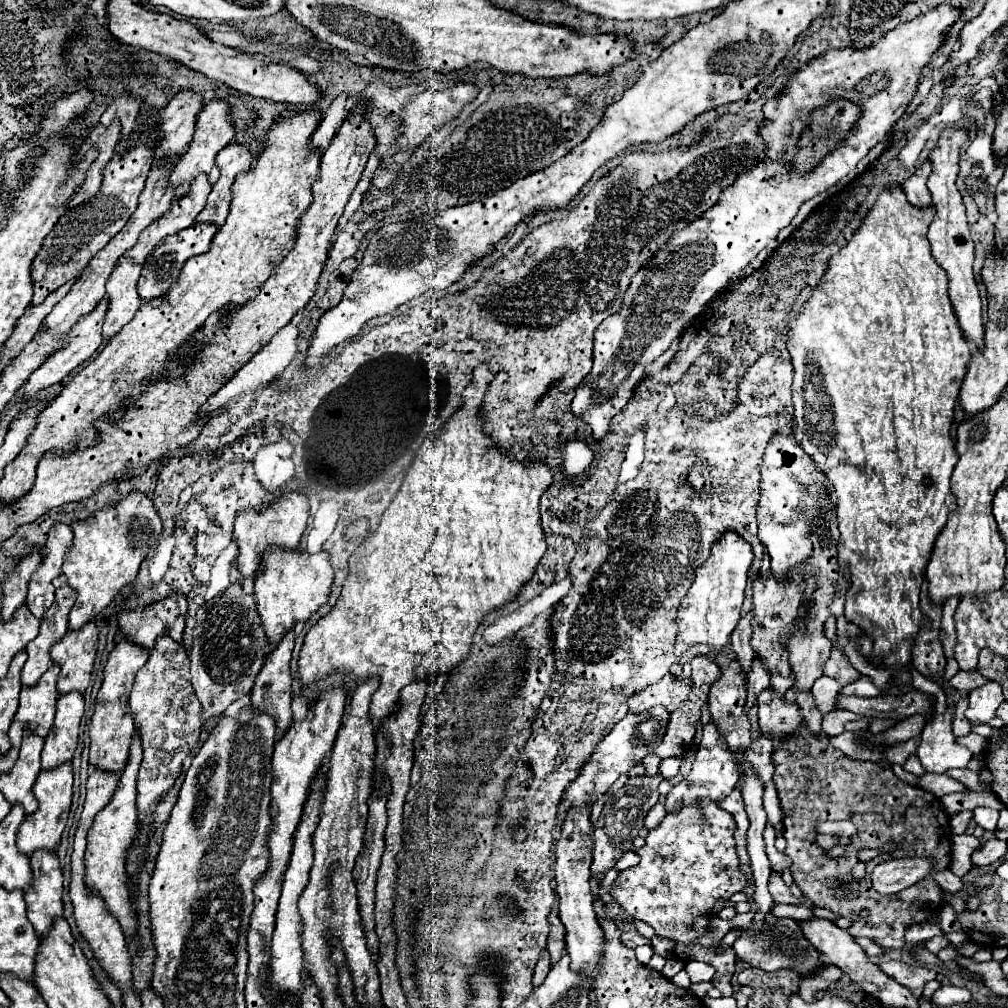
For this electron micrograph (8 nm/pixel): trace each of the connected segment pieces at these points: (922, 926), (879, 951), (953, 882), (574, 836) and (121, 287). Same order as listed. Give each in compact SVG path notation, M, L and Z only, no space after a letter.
M930 922L913 924L907 927L905 941L909 945L920 941L927 941L933 936L941 935L941 933L943 934L940 927Z
M857 937L855 941L863 947L863 951L865 951L869 957L881 957L881 955L885 955L885 949L879 947L875 941L871 941L871 939L867 937Z
M947 867L945 871L937 871L937 873L933 875L933 879L935 879L937 885L939 885L943 891L947 891L947 893L959 893L959 889L961 889L959 877L955 877L955 875L949 871L949 867Z
M575 807L567 811L565 821L559 827L559 839L557 839L557 861L555 861L555 893L559 897L559 917L567 929L565 941L567 941L567 953L571 955L571 967L575 971L581 971L589 975L591 979L597 977L597 967L603 951L603 935L601 927L597 923L597 917L593 917L593 895L589 887L591 877L591 821L589 821L591 809L589 807Z
M121 259L115 267L113 275L107 281L109 295L109 311L103 325L103 339L111 339L127 325L141 305L141 297L137 293L137 279L141 273L141 265L133 259Z

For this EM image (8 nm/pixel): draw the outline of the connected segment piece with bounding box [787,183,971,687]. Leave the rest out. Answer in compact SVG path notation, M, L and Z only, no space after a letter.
M889 183L887 189L883 189L877 195L875 205L865 215L861 227L853 233L853 239L849 239L849 243L829 259L829 267L825 275L817 283L813 295L803 303L799 315L789 321L789 331L787 331L787 349L789 349L791 365L795 371L793 407L797 415L797 431L801 435L801 445L811 455L817 469L821 469L829 477L837 495L837 521L841 531L839 561L841 561L841 569L849 565L849 573L851 573L851 587L847 591L847 601L845 601L845 619L849 623L859 625L865 633L873 637L875 657L883 659L883 665L887 669L895 669L895 679L899 681L899 687L911 681L911 675L905 669L905 665L911 663L911 649L913 649L915 637L921 625L925 625L925 617L919 609L919 591L921 591L919 587L923 581L923 571L927 567L937 535L945 527L949 513L955 511L957 507L957 499L953 497L949 487L949 477L957 463L957 453L955 453L949 429L953 425L953 407L959 397L959 387L963 383L965 367L971 355L969 343L961 335L957 317L953 313L953 305L949 301L947 275L941 271L941 267L937 267L931 255L927 229L933 217L935 217L933 205L913 207L907 201L903 189L897 183Z

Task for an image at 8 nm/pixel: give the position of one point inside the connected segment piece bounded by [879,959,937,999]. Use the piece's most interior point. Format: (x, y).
(914, 977)

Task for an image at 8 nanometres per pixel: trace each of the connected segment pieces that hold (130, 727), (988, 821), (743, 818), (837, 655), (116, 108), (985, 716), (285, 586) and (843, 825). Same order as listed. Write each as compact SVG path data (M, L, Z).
M121 637L113 651L109 653L107 665L105 665L105 679L97 693L95 713L91 717L89 725L89 739L91 739L91 751L89 751L89 763L103 771L115 771L121 773L125 769L127 757L129 757L129 745L135 733L133 717L129 711L129 691L133 687L133 679L137 671L145 665L149 651L141 649L141 645L131 643L127 637Z
M977 807L977 809L973 811L973 819L975 819L975 821L977 821L977 825L981 825L985 831L993 831L993 829L997 829L999 811Z
M735 787L731 791L729 797L725 797L721 803L719 803L721 809L725 809L727 813L733 815L735 823L737 823L737 831L735 831L735 839L737 839L737 853L739 853L739 859L741 859L741 871L745 871L745 875L751 879L751 867L749 867L749 855L747 855L747 839L745 839L745 833L747 833L747 827L749 827L749 819L747 819L747 813L745 813L745 805L743 805L743 797L741 797L741 791Z
M833 647L833 653L829 657L829 661L825 663L825 675L827 677L833 677L835 681L847 685L847 683L853 683L857 681L861 675L853 669L853 665L849 663L849 659L837 649Z
M131 95L117 97L101 117L101 123L111 123L115 117L123 123L123 135L129 137L131 131L137 127L137 115L141 109L141 99L133 99Z
M987 681L983 687L969 691L969 707L965 711L967 719L989 721L995 717L997 707L1003 703L1003 691L997 681Z
M269 547L265 555L267 557L261 559L261 567L255 573L255 601L265 633L269 641L277 645L285 631L295 627L297 621L307 621L323 603L327 603L333 585L333 569L325 551L311 555L299 549Z
M826 821L819 822L816 826L819 834L838 835L850 838L857 832L856 826L851 821Z

